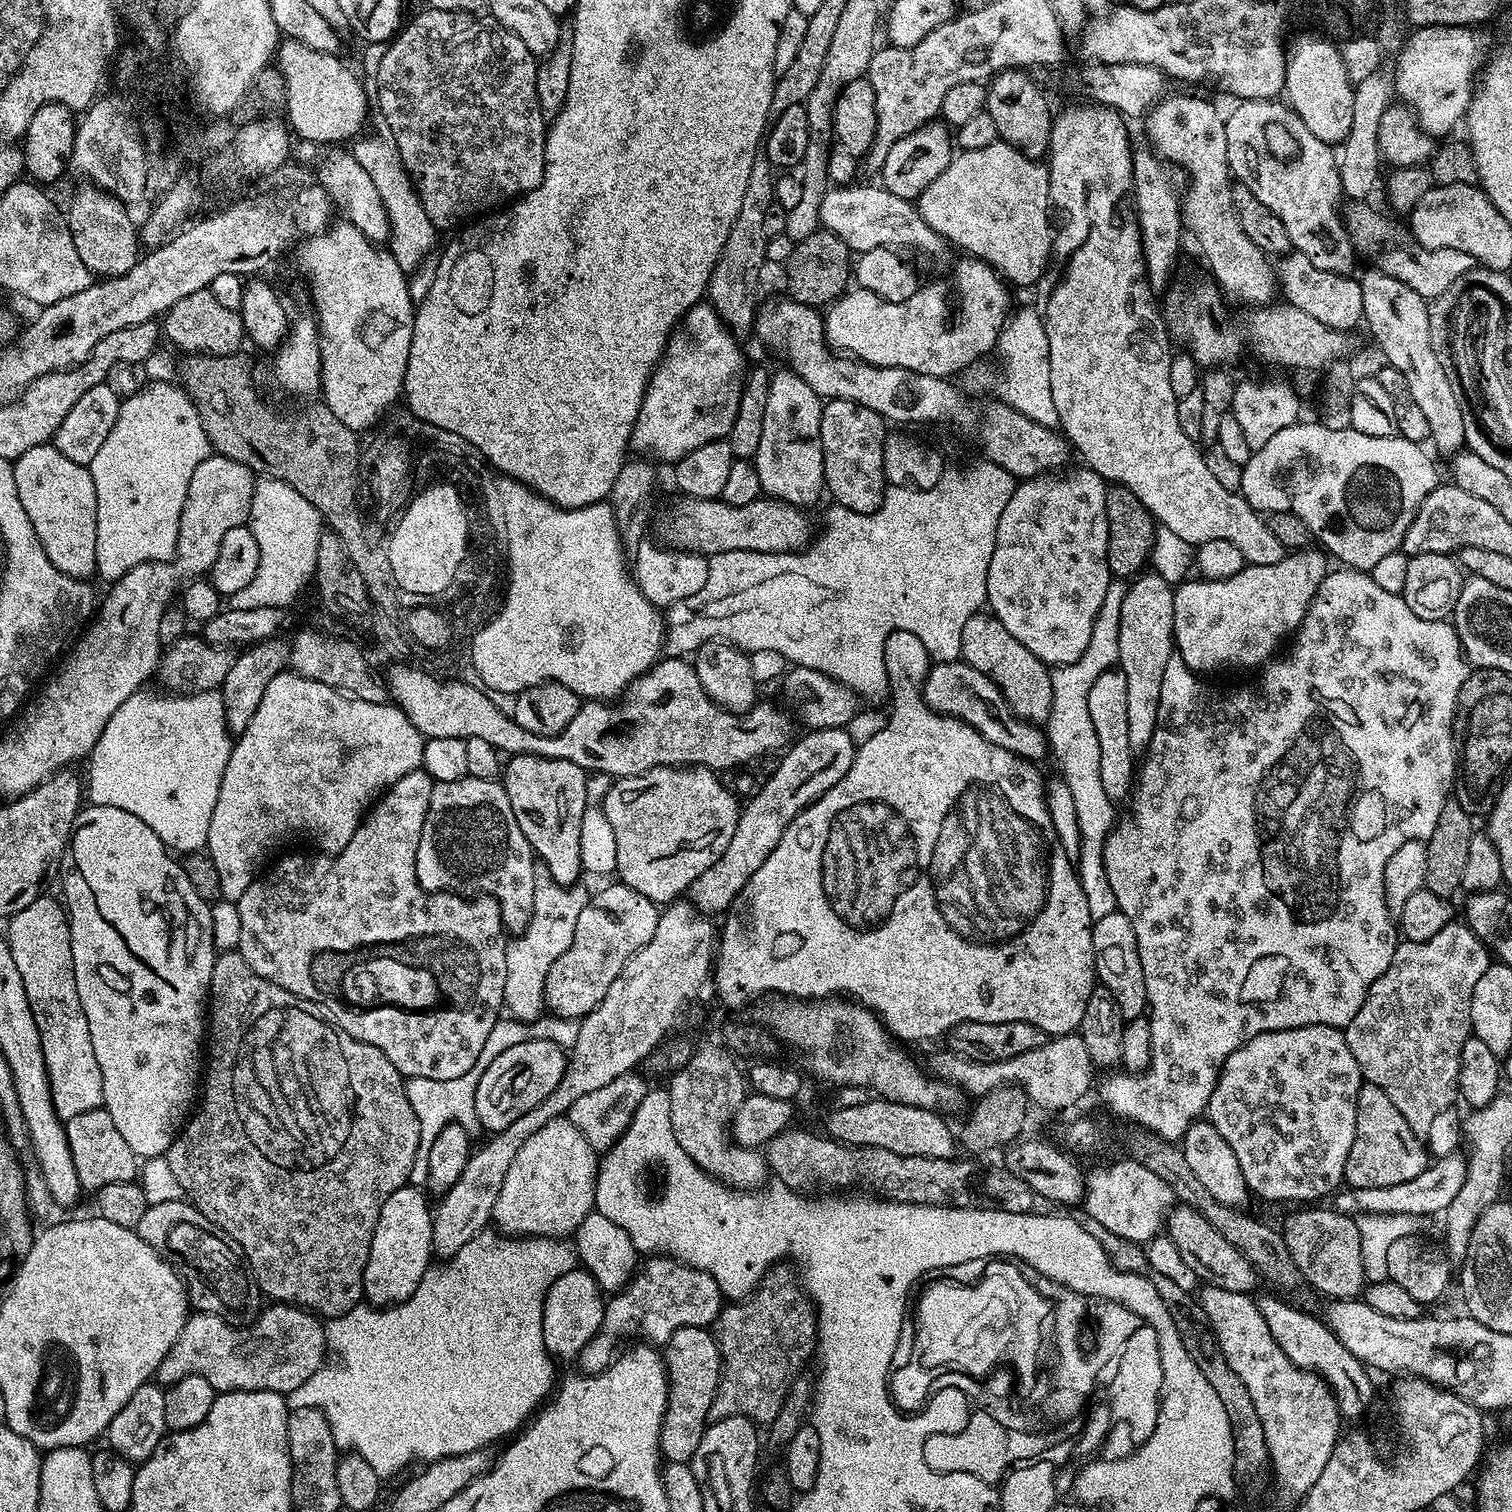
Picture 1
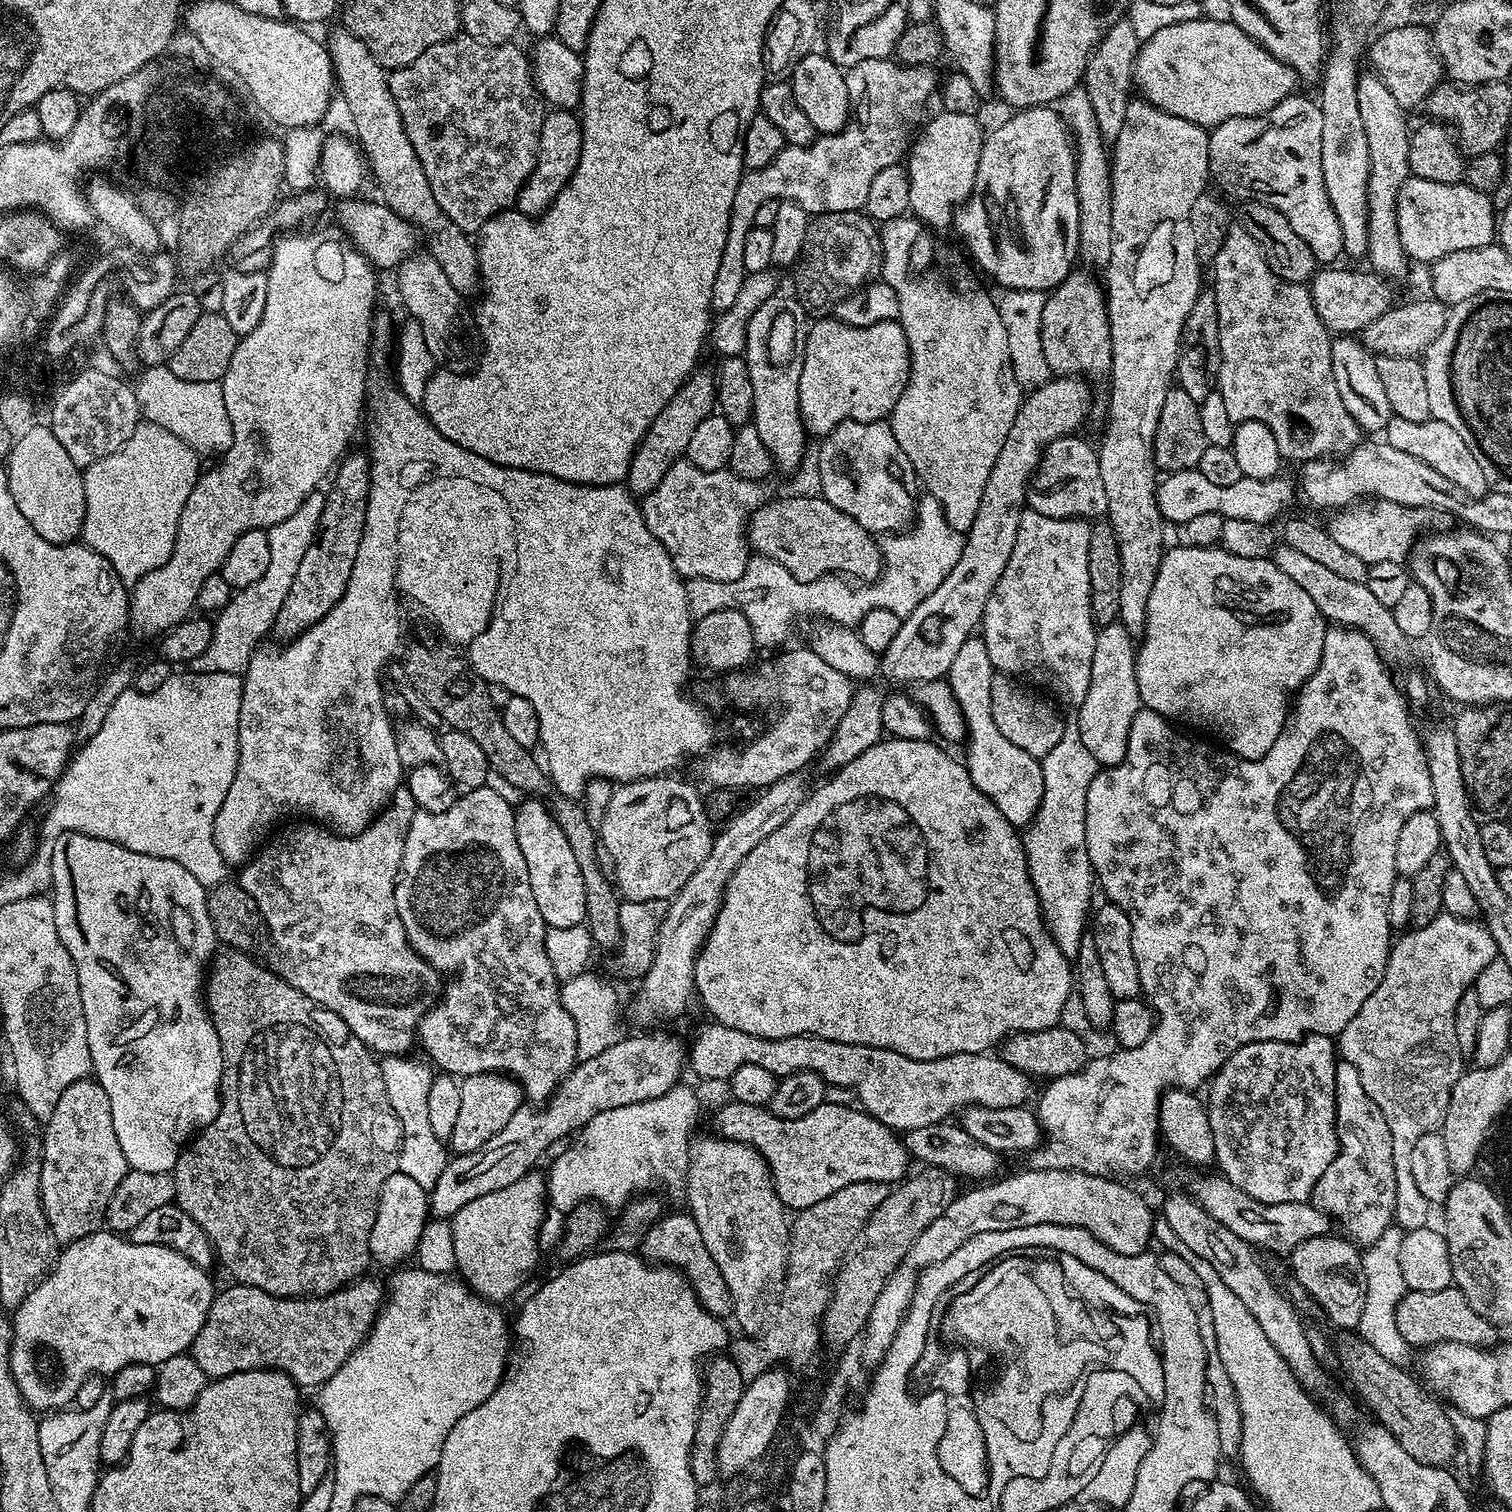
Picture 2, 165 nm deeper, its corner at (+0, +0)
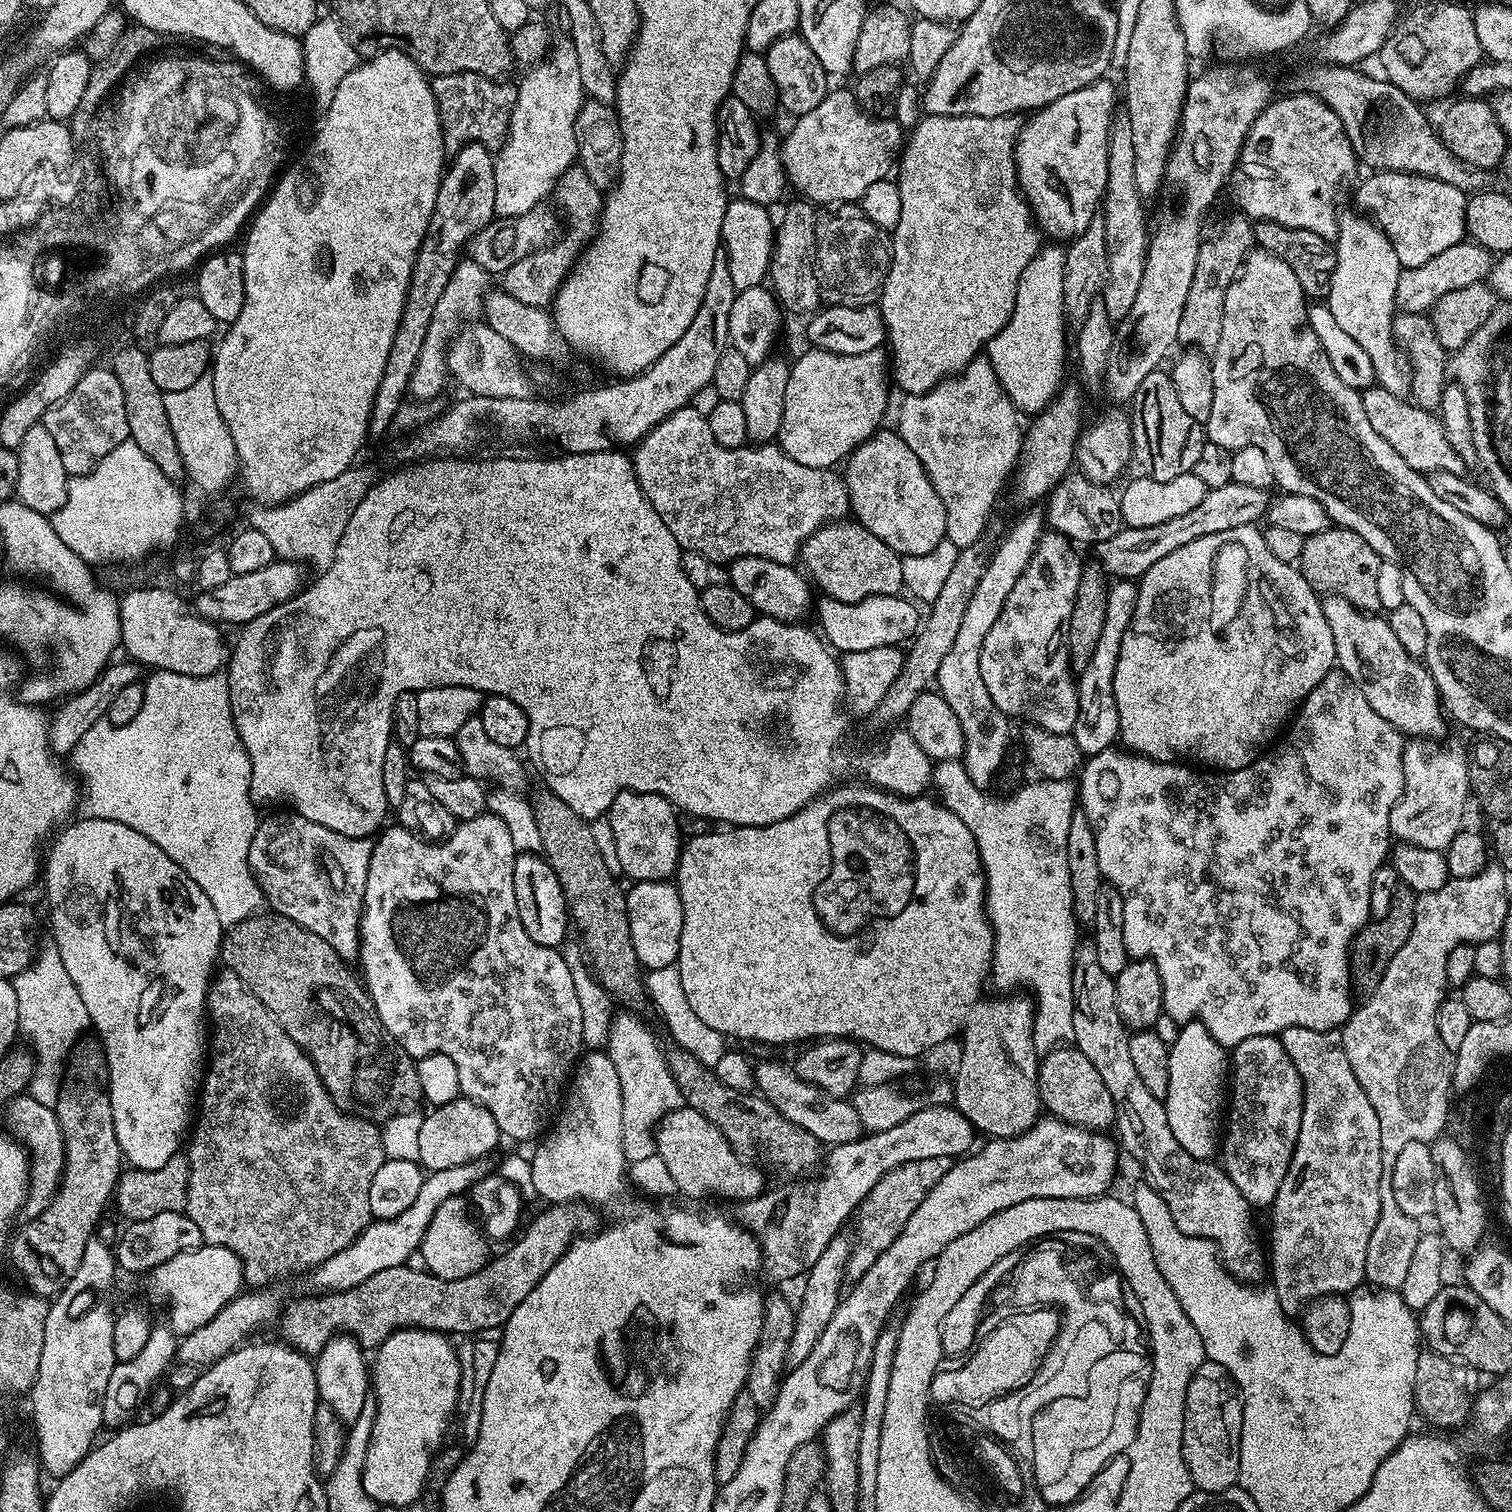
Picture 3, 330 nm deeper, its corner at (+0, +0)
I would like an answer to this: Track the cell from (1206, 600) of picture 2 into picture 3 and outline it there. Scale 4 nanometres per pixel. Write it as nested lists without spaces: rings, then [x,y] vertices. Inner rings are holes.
[[[1256,524],[1234,526],[1234,530],[1222,530],[1222,534],[1194,538],[1194,542],[1178,546],[1174,554],[1166,554],[1166,558],[1154,562],[1154,566],[1150,566],[1150,570],[1139,577],[1134,618],[1120,643],[1118,666],[1114,666],[1114,702],[1118,706],[1119,743],[1127,751],[1137,756],[1148,756],[1152,760],[1172,762],[1192,755],[1197,765],[1220,772],[1237,772],[1239,768],[1246,768],[1257,760],[1277,739],[1276,731],[1285,727],[1286,721],[1304,703],[1310,690],[1314,690],[1314,686],[1318,686],[1318,682],[1322,682],[1322,678],[1326,678],[1326,674],[1333,672],[1336,667],[1334,634],[1330,634],[1321,597],[1312,589],[1310,582],[1306,582],[1299,567],[1278,562],[1278,558],[1270,554],[1263,531]]]

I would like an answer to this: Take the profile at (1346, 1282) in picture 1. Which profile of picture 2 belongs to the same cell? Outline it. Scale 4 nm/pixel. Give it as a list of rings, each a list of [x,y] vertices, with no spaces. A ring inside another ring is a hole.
[[[1343,1235],[1315,1236],[1302,1242],[1290,1254],[1291,1275],[1308,1291],[1309,1296],[1336,1328],[1359,1329],[1362,1310],[1366,1310],[1366,1274],[1361,1249]]]

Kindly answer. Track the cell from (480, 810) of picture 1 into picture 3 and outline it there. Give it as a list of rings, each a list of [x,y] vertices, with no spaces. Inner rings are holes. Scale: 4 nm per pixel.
[[[481,814],[469,820],[459,821],[454,831],[439,842],[417,836],[408,828],[385,827],[375,837],[372,846],[364,906],[360,910],[360,955],[358,957],[358,965],[360,964],[361,970],[364,971],[362,983],[372,999],[376,1016],[382,1022],[382,1026],[386,1026],[388,1033],[413,1058],[429,1056],[435,1052],[446,1054],[446,1058],[450,1058],[450,1062],[458,1066],[458,1086],[461,1097],[483,1104],[486,1110],[490,1110],[490,1114],[494,1114],[494,1122],[498,1122],[501,1133],[507,1139],[509,1136],[512,1142],[537,1139],[549,1127],[561,1103],[562,1093],[585,1047],[582,1008],[578,1004],[577,991],[570,976],[570,969],[563,961],[562,952],[555,948],[538,946],[538,942],[534,942],[530,934],[526,934],[526,926],[522,926],[518,918],[518,902],[514,899],[514,862],[517,855],[505,822],[502,822],[502,818],[491,814]]]

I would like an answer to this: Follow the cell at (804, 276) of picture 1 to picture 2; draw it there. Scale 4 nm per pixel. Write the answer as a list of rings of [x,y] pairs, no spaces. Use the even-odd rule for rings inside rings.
[[[827,212],[821,216],[811,217],[802,259],[799,261],[796,272],[795,299],[804,305],[805,312],[816,318],[824,318],[835,313],[838,302],[848,299],[853,292],[863,289],[869,283],[872,271],[877,271],[878,261],[881,259],[880,230],[877,221],[867,212]]]

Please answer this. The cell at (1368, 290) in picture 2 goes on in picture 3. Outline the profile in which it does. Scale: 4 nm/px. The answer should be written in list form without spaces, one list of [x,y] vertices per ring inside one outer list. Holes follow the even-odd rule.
[[[1461,242],[1450,246],[1450,250],[1434,254],[1430,262],[1422,262],[1422,266],[1401,271],[1396,291],[1396,307],[1401,312],[1427,313],[1438,302],[1438,298],[1442,298],[1442,294],[1450,294],[1450,290],[1462,290],[1462,286],[1481,283],[1491,272],[1493,263],[1493,253],[1475,242]]]

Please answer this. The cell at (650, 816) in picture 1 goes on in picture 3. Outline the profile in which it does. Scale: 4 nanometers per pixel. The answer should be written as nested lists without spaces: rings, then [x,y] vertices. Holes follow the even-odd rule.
[[[620,792],[614,798],[614,802],[608,808],[606,821],[612,831],[612,844],[616,847],[616,860],[620,868],[629,876],[629,881],[642,880],[668,880],[675,877],[676,867],[680,865],[680,849],[682,847],[682,835],[680,836],[680,824],[676,821],[677,809],[664,796],[653,792]]]

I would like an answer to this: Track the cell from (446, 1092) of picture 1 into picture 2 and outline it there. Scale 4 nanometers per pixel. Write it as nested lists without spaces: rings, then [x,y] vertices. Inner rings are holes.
[[[404,1054],[385,1056],[380,1060],[387,1098],[390,1099],[390,1106],[394,1107],[403,1128],[403,1144],[399,1154],[400,1172],[409,1175],[424,1191],[430,1192],[437,1184],[448,1160],[440,1150],[442,1142],[434,1134],[427,1117],[427,1099],[434,1074],[431,1067],[426,1066]]]

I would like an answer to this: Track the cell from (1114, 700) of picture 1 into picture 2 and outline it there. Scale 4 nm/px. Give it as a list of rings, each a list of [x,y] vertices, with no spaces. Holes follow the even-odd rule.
[[[1122,623],[1106,624],[1097,631],[1094,642],[1094,662],[1090,662],[1090,690],[1086,690],[1086,698],[1078,705],[1080,717],[1075,717],[1074,722],[1080,727],[1080,737],[1086,745],[1086,750],[1090,750],[1090,754],[1094,754],[1096,761],[1105,768],[1112,768],[1126,758],[1130,722],[1134,722],[1134,714],[1138,714],[1142,707],[1136,677],[1136,650],[1134,637],[1128,633]]]

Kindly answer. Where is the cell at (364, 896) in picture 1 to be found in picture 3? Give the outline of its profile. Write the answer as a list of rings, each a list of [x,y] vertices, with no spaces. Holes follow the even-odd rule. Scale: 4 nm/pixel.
[[[291,810],[276,811],[280,812],[257,823],[248,855],[248,868],[264,891],[267,907],[275,915],[298,922],[310,934],[326,938],[344,961],[355,961],[360,955],[360,910],[373,841],[326,830]]]

